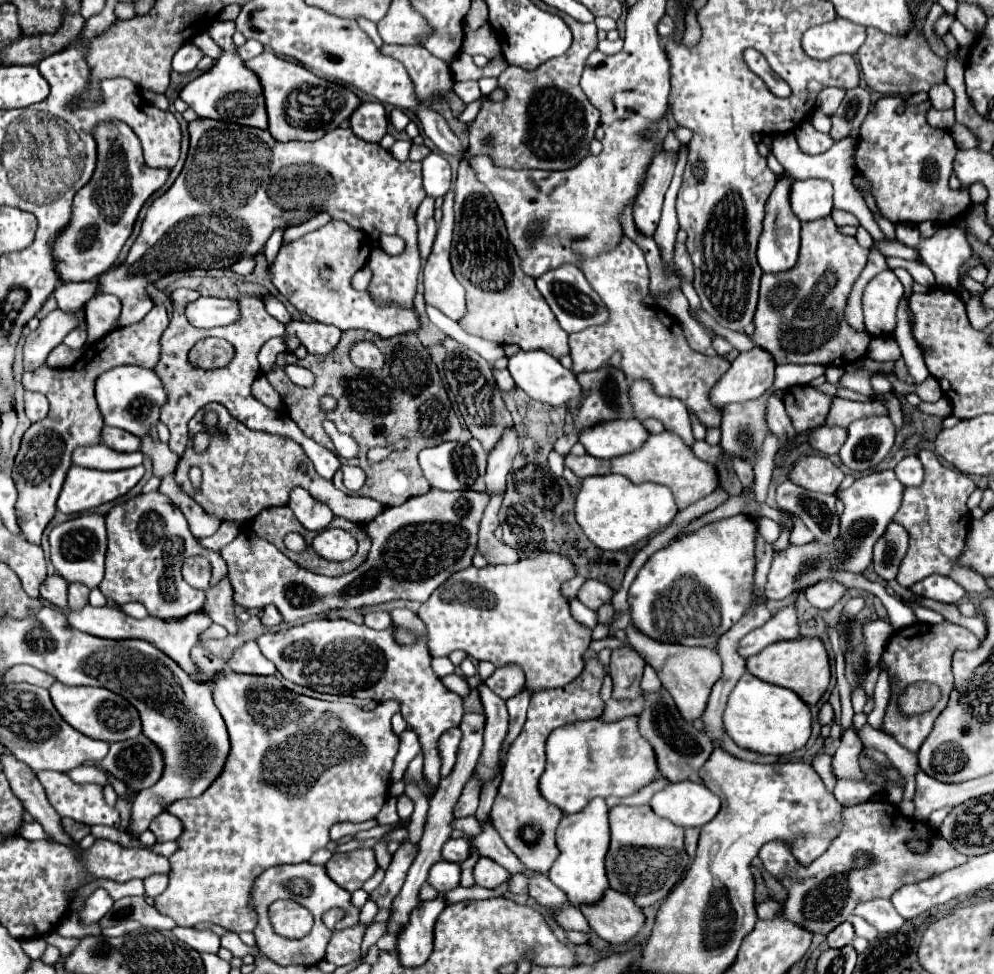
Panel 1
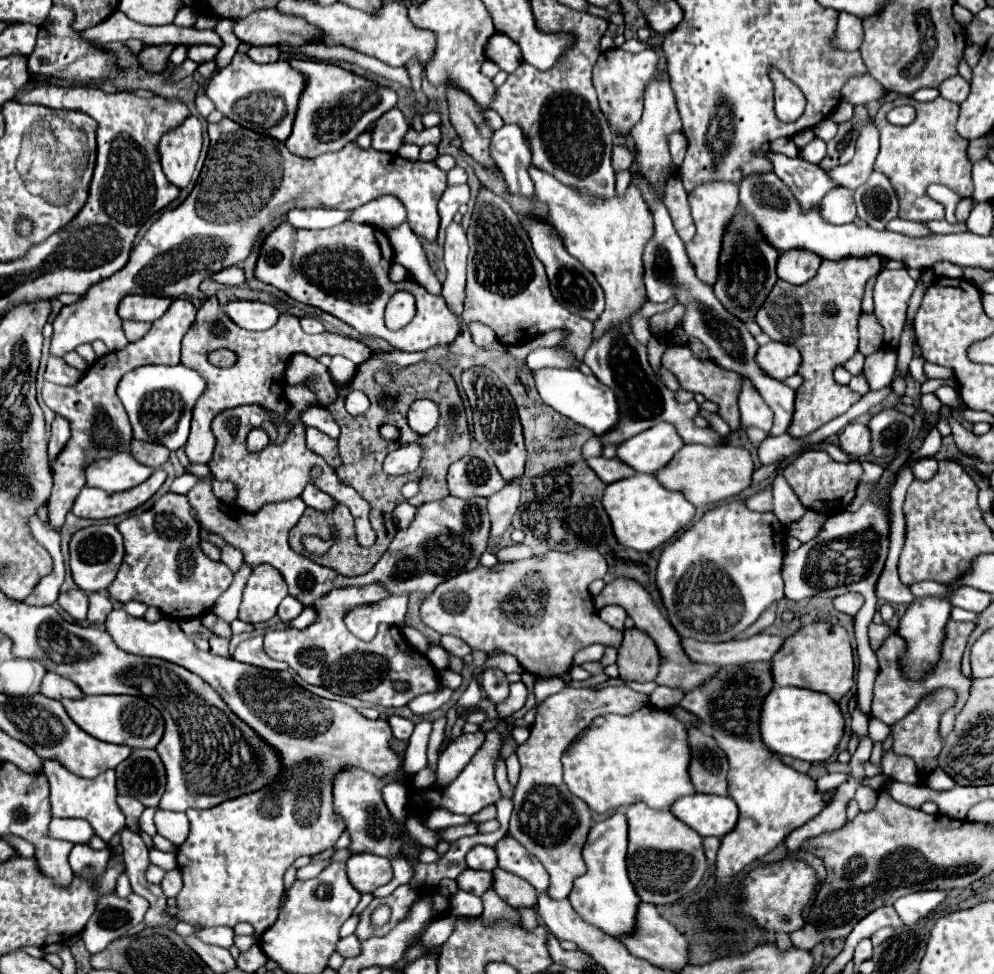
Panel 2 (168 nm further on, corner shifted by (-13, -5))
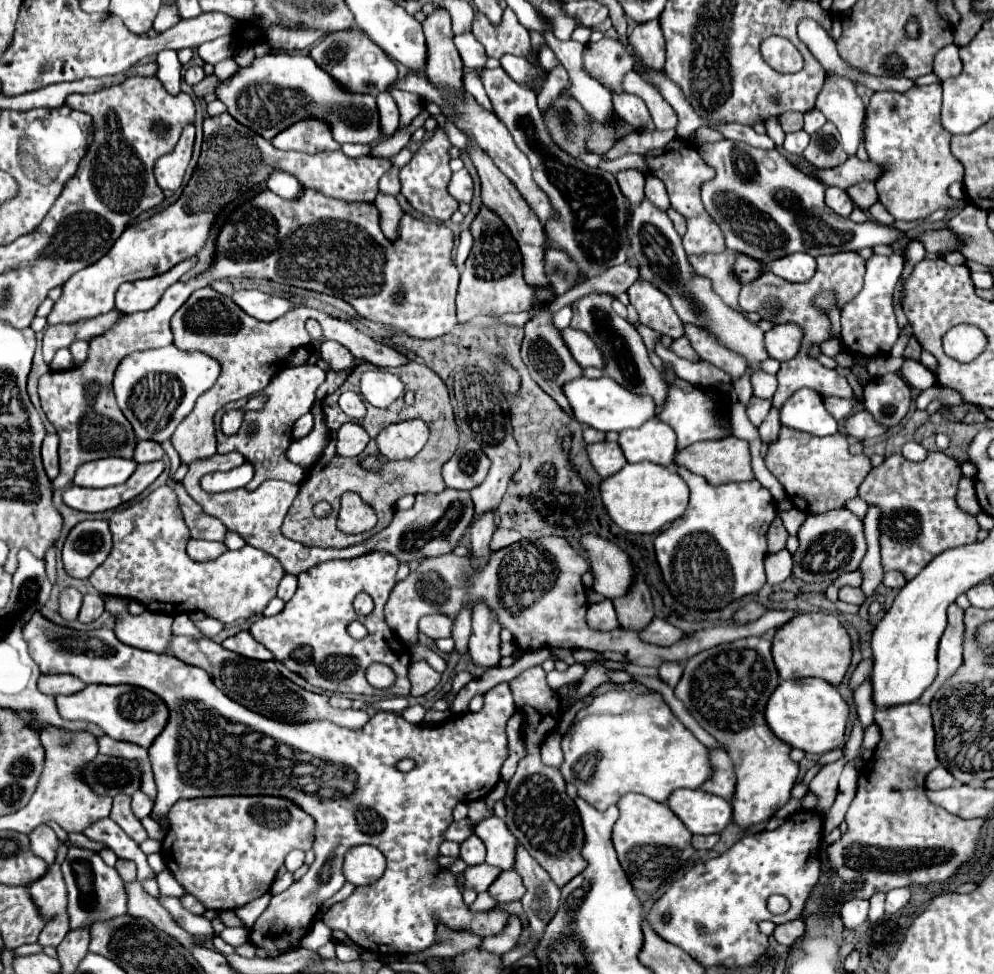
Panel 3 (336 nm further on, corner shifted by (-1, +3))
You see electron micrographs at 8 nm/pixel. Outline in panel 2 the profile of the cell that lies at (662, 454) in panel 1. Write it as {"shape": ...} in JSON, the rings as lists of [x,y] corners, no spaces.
{"shape":[[[684,445],[668,467],[656,471],[656,479],[666,489],[674,489],[686,495],[694,507],[704,507],[712,503],[720,503],[744,491],[750,485],[750,477],[754,471],[754,463],[750,451],[744,447],[720,445],[720,447],[704,447],[704,445]]]}

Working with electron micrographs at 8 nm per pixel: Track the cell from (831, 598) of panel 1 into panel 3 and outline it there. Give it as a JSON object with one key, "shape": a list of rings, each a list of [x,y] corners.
{"shape":[[[842,587],[838,597],[840,597],[840,601],[852,603],[852,605],[864,605],[866,603],[866,595],[860,587]]]}

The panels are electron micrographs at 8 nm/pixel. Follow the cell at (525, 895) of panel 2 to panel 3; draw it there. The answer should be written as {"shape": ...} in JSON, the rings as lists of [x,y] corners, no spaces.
{"shape":[[[502,871],[502,875],[492,883],[488,891],[498,903],[510,903],[520,901],[526,893],[526,887],[516,871]]]}

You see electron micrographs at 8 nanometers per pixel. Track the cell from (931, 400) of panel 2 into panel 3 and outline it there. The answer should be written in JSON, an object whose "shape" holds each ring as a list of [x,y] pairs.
{"shape":[[[906,357],[904,365],[902,365],[902,377],[904,377],[912,387],[916,387],[916,389],[920,389],[920,391],[932,387],[934,381],[936,381],[936,379],[934,379],[934,373],[932,373],[928,367],[924,367],[920,361],[910,359],[910,357]]]}

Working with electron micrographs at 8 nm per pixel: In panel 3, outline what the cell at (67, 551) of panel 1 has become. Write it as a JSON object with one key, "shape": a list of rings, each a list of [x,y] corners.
{"shape":[[[82,521],[66,537],[62,559],[70,577],[88,579],[100,567],[112,549],[112,537],[106,521]]]}

